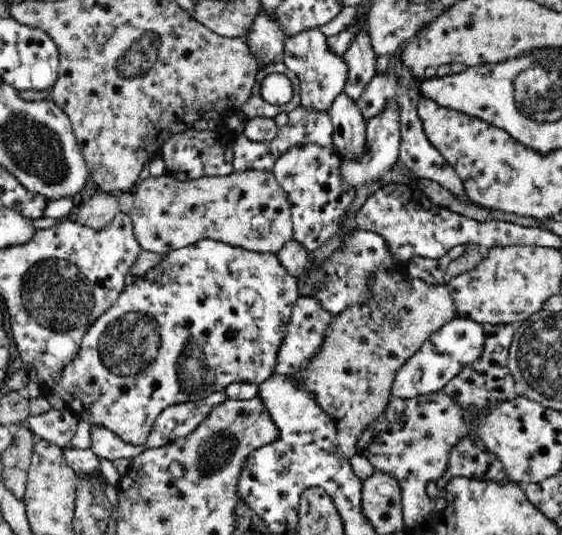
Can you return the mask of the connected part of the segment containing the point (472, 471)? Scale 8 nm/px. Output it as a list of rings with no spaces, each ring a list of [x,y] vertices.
[[[472,433],[459,439],[459,443],[449,453],[449,460],[445,473],[436,481],[439,489],[445,488],[450,478],[459,476],[491,480],[499,484],[506,484],[509,481],[496,455],[486,447],[480,437]]]

